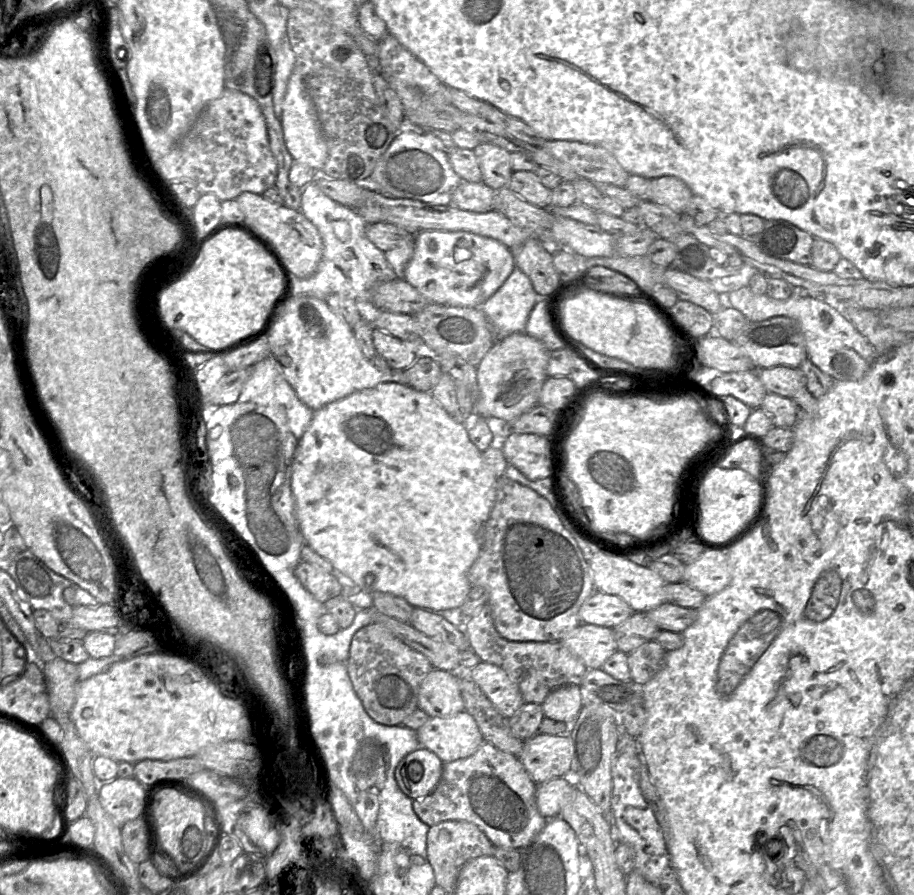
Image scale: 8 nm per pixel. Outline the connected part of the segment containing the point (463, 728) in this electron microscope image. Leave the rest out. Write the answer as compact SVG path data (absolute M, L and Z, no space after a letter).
M466 711L447 718L430 717L416 733L420 745L435 753L443 763L473 755L484 742L474 718Z

